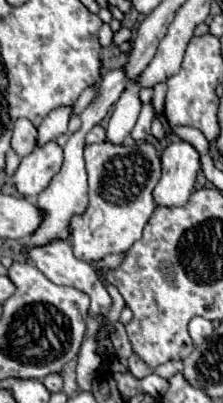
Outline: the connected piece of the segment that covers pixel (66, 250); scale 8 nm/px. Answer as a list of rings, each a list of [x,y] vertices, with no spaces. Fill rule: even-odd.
[[[54,240],[52,244],[46,244],[46,246],[32,246],[28,252],[26,252],[26,258],[48,278],[52,280],[54,284],[66,284],[66,286],[72,286],[72,288],[78,288],[82,292],[86,292],[92,302],[90,302],[90,316],[94,314],[102,314],[106,316],[110,306],[112,306],[112,300],[108,296],[108,290],[100,284],[98,276],[96,276],[96,270],[88,264],[88,262],[82,262],[78,260],[74,254],[72,254],[72,246],[64,240]]]

